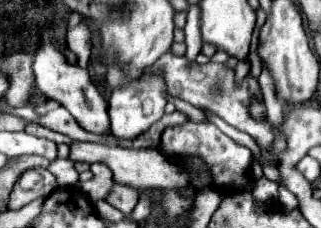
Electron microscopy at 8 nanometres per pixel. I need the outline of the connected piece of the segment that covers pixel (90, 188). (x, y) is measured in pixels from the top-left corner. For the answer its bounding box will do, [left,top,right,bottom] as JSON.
[80,163,112,199]

